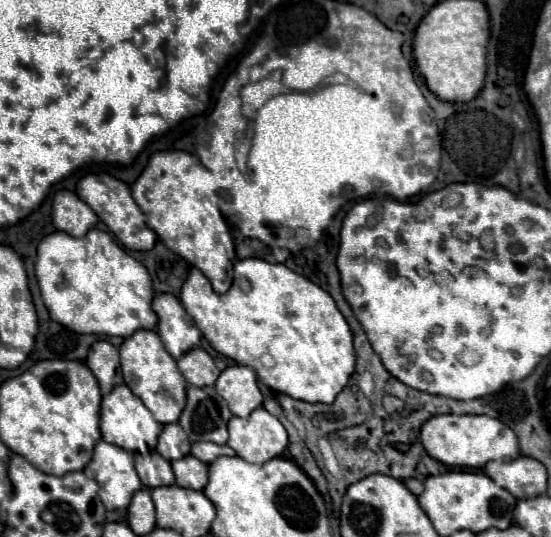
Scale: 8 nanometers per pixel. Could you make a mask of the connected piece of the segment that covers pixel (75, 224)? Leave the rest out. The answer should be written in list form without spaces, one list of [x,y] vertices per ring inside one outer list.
[[[62,189],[54,195],[52,223],[72,237],[82,237],[98,223],[98,217],[84,201],[80,201],[80,197],[76,197],[76,193]]]

